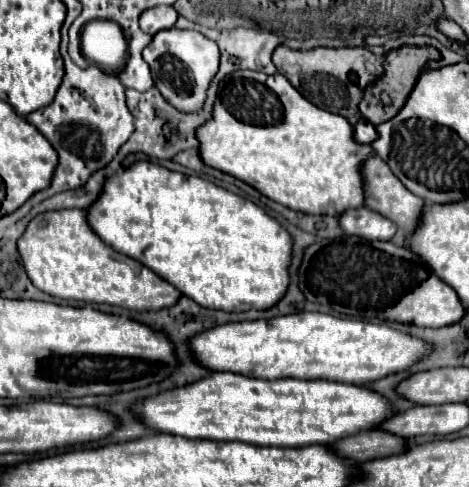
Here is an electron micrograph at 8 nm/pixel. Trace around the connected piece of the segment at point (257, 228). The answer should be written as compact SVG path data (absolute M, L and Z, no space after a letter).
M148 161L134 163L124 173L112 175L106 181L100 199L88 209L88 221L104 243L150 267L202 307L228 313L250 309L266 311L278 305L288 291L288 269L294 245L290 233L250 199L226 191L202 177L168 171Z

